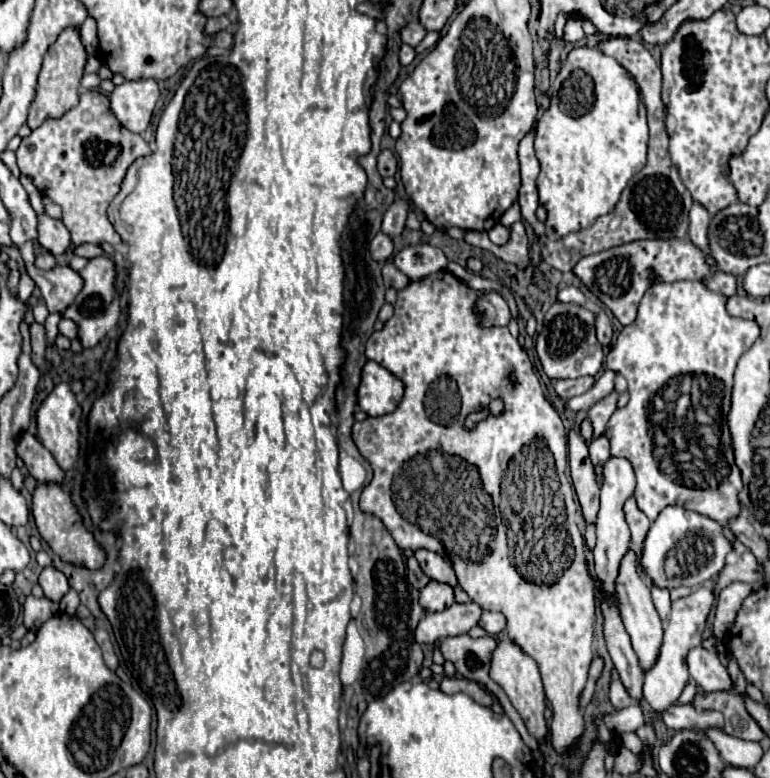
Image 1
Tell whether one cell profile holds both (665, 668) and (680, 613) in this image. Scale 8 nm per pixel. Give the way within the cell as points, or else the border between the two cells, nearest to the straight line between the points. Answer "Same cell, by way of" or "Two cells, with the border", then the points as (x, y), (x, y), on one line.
Same cell, by way of (684, 644)

